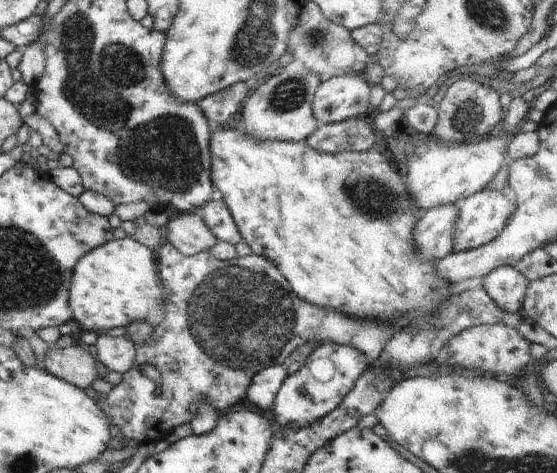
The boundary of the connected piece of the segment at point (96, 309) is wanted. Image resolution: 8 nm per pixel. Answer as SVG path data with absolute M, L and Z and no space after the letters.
M127 236L122 240L111 240L86 253L74 267L70 283L69 305L80 329L104 333L113 327L127 327L133 321L148 321L160 326L166 314L166 293L158 272L156 256L142 243Z

